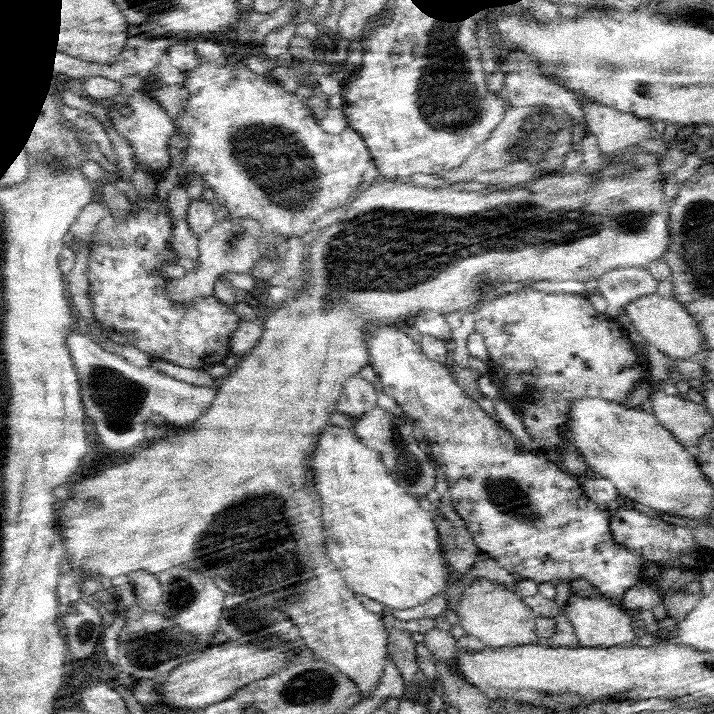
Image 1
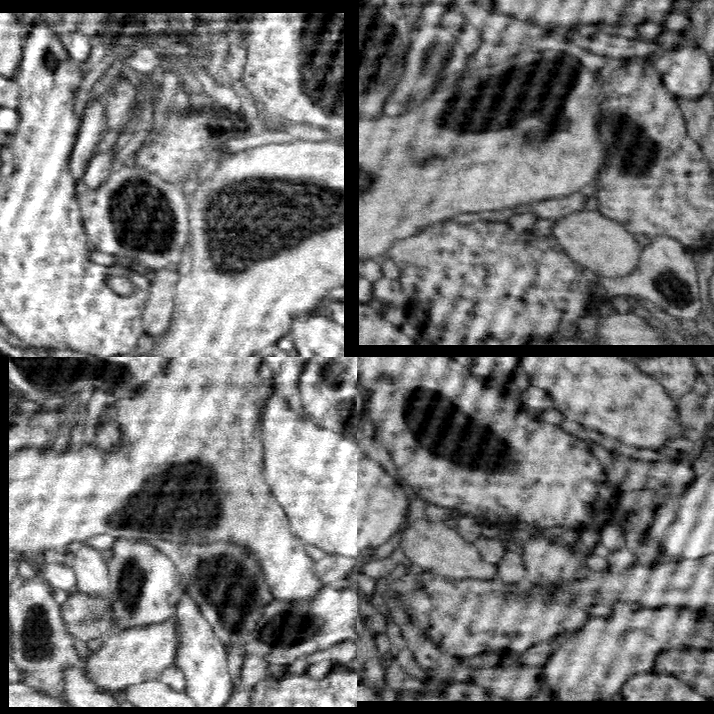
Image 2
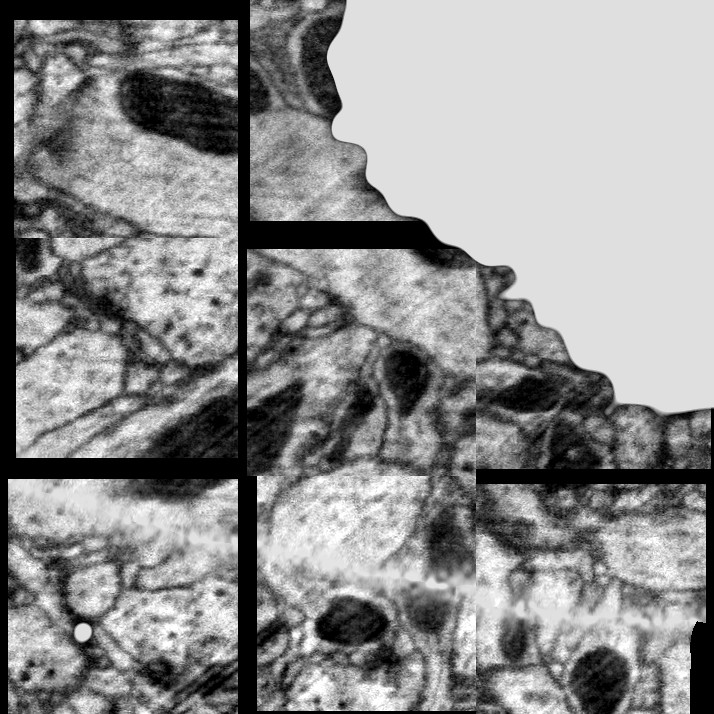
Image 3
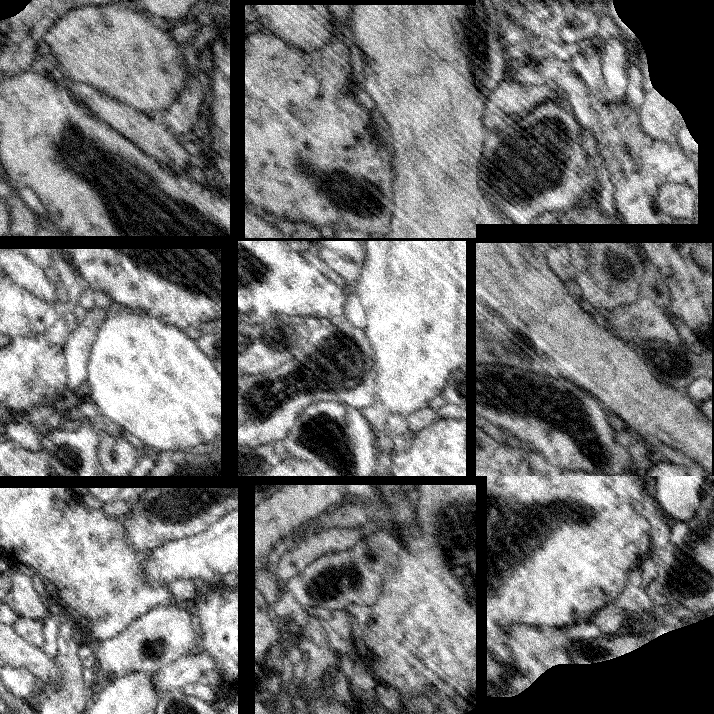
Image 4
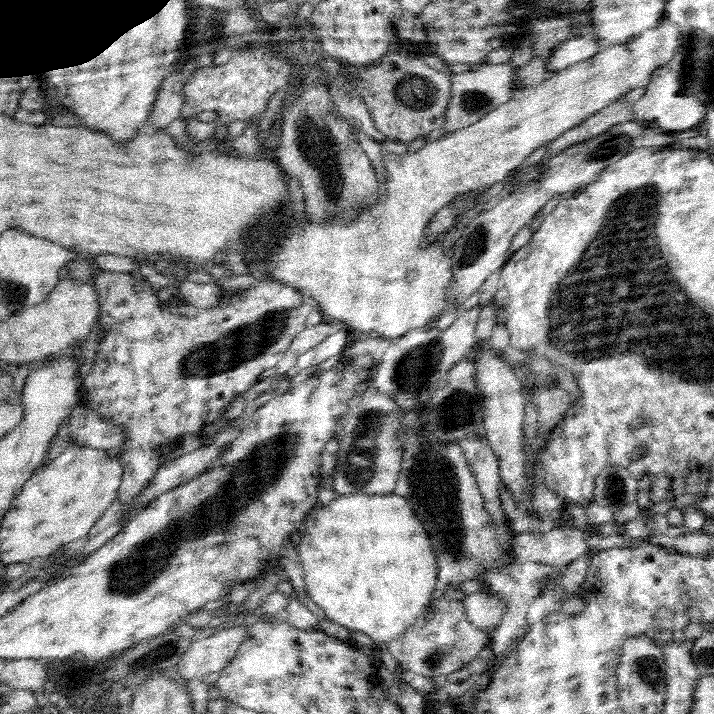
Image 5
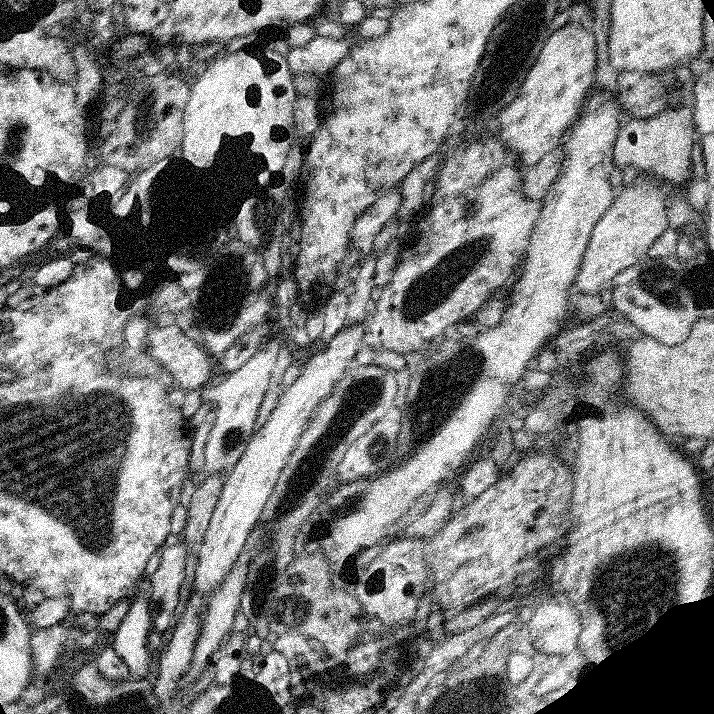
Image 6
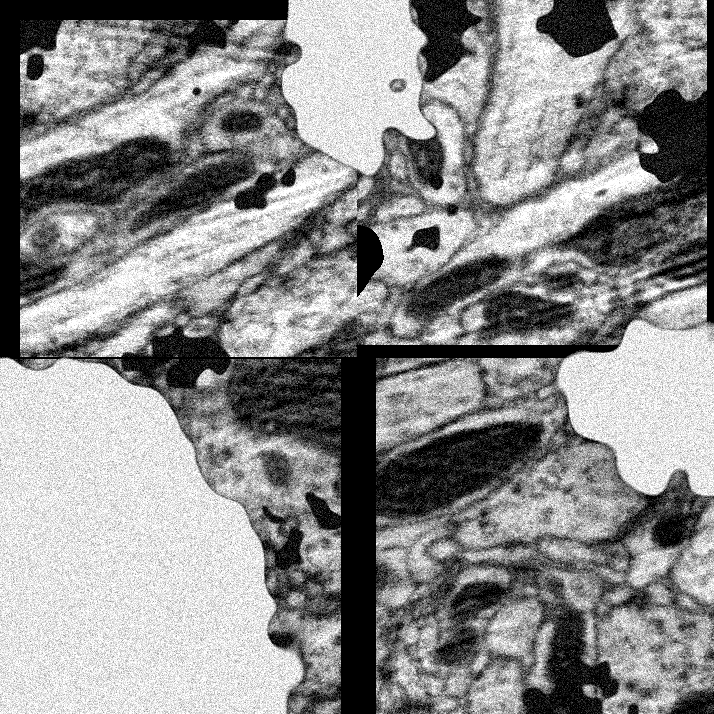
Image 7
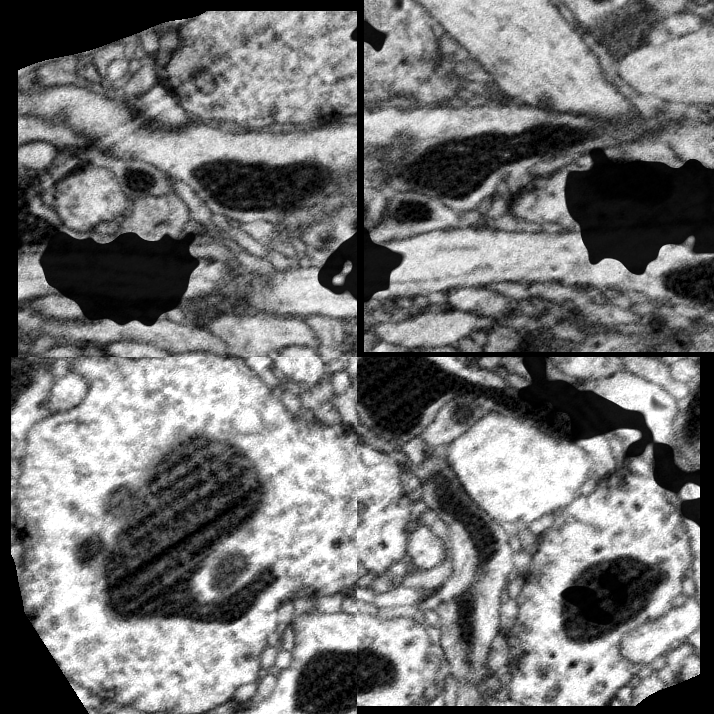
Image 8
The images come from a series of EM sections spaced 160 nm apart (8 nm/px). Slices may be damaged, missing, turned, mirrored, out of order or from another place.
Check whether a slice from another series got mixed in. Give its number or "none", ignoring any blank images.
none

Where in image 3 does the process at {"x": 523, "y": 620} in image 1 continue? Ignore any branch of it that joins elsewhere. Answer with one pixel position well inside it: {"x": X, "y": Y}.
{"x": 183, "y": 570}

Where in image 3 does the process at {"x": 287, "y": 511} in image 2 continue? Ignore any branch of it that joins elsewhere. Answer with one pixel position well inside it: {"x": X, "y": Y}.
{"x": 360, "y": 509}

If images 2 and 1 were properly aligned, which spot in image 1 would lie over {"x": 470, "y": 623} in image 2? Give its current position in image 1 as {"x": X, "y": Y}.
{"x": 520, "y": 697}

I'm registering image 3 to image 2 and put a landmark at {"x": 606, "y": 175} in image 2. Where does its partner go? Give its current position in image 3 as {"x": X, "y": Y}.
{"x": 93, "y": 196}

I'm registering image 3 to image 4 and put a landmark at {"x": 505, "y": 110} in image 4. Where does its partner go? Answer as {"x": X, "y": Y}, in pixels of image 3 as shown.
{"x": 287, "y": 79}

